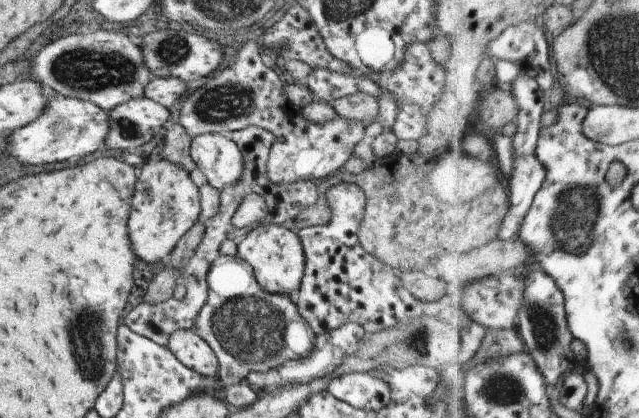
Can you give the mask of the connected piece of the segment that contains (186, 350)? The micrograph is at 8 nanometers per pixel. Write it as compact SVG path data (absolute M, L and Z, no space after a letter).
M193 328L173 332L166 347L187 368L198 372L202 377L216 379L219 370L218 358Z

